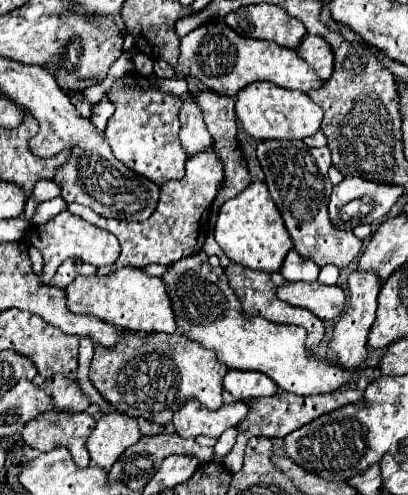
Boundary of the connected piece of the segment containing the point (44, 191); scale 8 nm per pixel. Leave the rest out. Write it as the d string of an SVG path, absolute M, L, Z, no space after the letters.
M39 180L33 188L33 196L37 198L37 202L45 202L45 200L51 200L55 196L59 196L59 188L55 186L53 180Z

